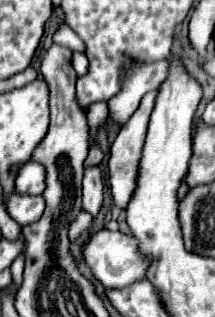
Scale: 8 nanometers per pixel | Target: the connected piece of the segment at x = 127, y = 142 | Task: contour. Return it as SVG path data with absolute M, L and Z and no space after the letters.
M151 91L141 99L139 109L133 113L133 117L125 123L125 127L119 131L119 135L115 137L113 145L111 145L111 155L109 155L109 185L111 185L111 193L113 193L113 201L117 207L125 209L133 189L135 189L135 179L137 179L137 167L139 167L139 157L141 157L141 149L145 143L145 131L147 131L147 123L149 123L149 115L153 111L153 103L155 103L157 93Z

